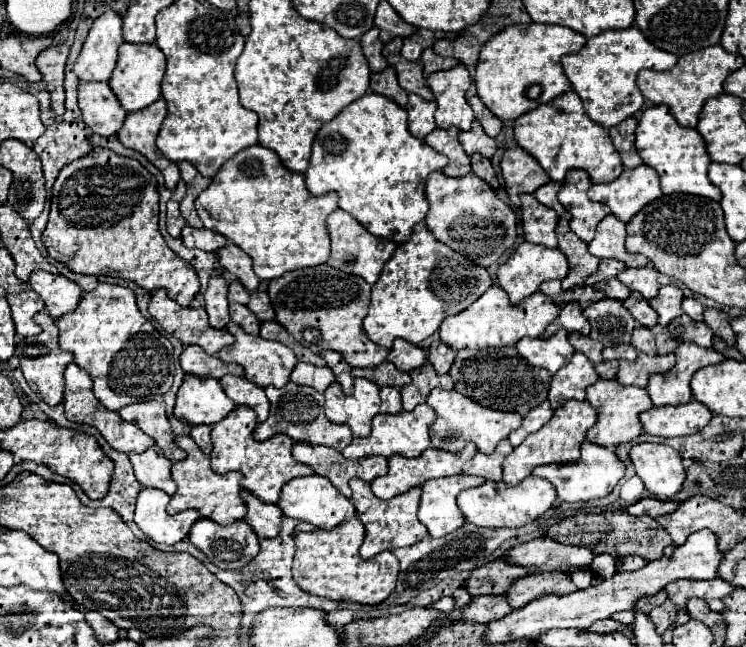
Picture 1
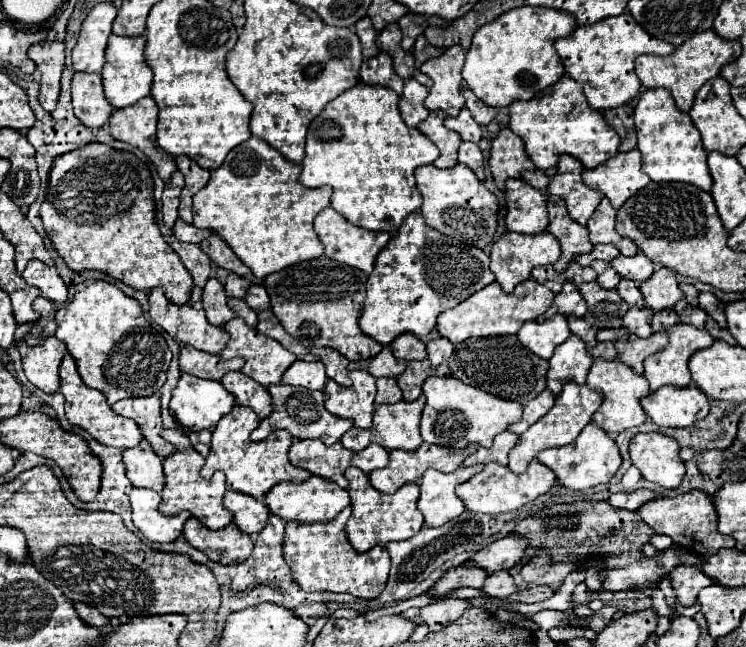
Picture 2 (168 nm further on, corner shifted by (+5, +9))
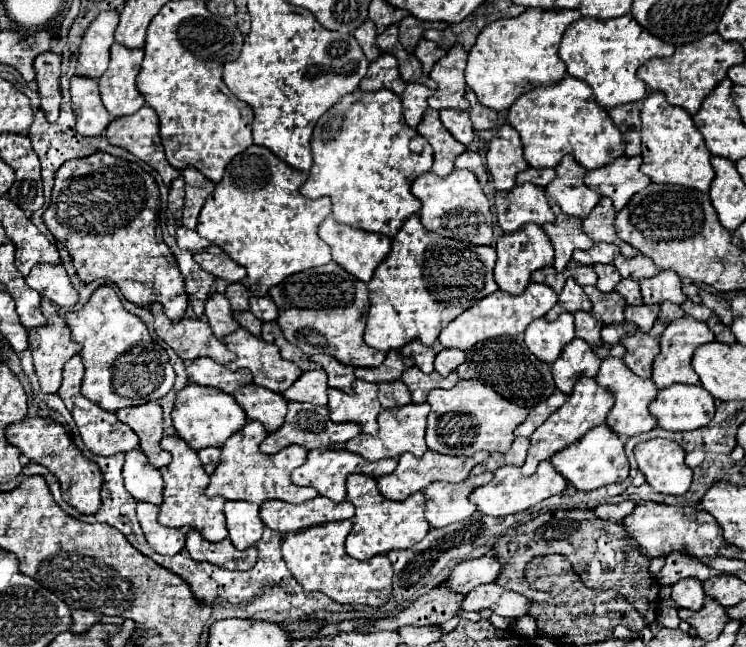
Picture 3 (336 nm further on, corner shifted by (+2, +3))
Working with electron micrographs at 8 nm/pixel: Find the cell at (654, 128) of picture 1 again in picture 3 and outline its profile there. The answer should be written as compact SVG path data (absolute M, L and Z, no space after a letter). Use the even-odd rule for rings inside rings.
M653 92L643 100L641 122L641 172L653 182L673 182L707 192L715 172L711 168L711 154L705 146L705 140L693 126L691 116L679 106L671 106L663 92Z

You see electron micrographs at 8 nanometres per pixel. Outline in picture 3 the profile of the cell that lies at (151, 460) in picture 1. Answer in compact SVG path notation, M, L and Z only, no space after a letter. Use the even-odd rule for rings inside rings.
M131 450L125 454L123 480L125 480L127 492L137 502L151 502L151 504L163 502L161 472L157 468L149 466L149 462L147 462L145 454L141 454L141 450Z

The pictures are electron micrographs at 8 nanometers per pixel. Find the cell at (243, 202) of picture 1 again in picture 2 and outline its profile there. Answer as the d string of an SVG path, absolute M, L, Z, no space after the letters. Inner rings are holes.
M256 136L248 138L240 146L232 148L224 160L224 164L210 172L208 184L194 194L194 226L196 228L210 228L226 240L226 244L236 252L236 256L252 270L252 274L262 280L272 272L278 272L290 264L298 264L304 260L320 258L324 254L324 246L314 232L312 220L320 210L330 204L332 188L304 188L298 182L300 164L292 164L278 154L278 150L270 148L264 140Z

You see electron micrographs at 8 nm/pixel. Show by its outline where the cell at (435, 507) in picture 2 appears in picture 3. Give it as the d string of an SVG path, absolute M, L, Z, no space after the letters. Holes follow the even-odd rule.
M483 472L479 476L471 474L461 484L449 482L433 482L425 488L425 518L433 528L443 528L453 522L461 522L469 518L477 506L469 502L469 494L487 484L493 478L493 472Z

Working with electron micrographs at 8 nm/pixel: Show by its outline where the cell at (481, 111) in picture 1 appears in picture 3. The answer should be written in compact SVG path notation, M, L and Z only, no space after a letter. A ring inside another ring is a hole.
M471 90L467 92L467 98L469 98L469 102L471 102L469 114L471 114L473 128L475 128L475 130L489 130L489 128L493 128L495 122L497 122L497 112L491 110L491 108L487 108L487 106L483 106L483 104L475 98L475 94L473 94Z

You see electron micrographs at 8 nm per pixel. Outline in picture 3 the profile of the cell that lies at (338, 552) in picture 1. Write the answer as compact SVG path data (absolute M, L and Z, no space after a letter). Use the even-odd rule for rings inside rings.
M341 520L285 534L281 542L283 560L287 562L287 568L291 570L295 580L303 586L303 590L323 592L339 604L367 604L371 608L379 608L391 596L393 566L387 556L375 556L367 562L349 558L349 554L345 552L345 538L349 536L351 528L353 528L351 520Z

